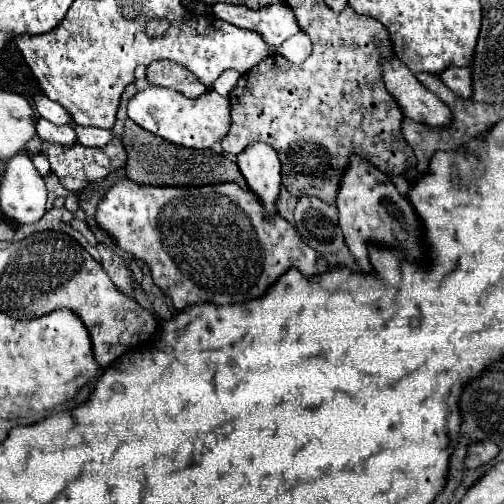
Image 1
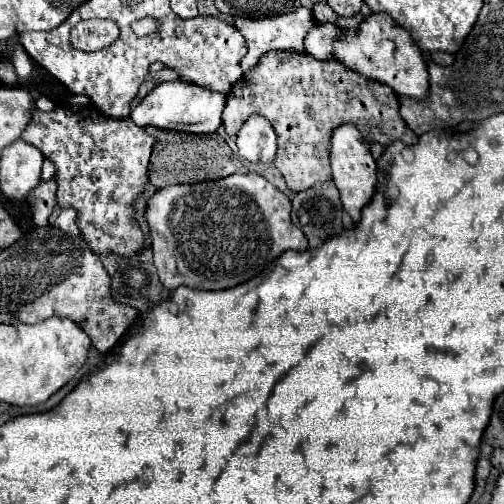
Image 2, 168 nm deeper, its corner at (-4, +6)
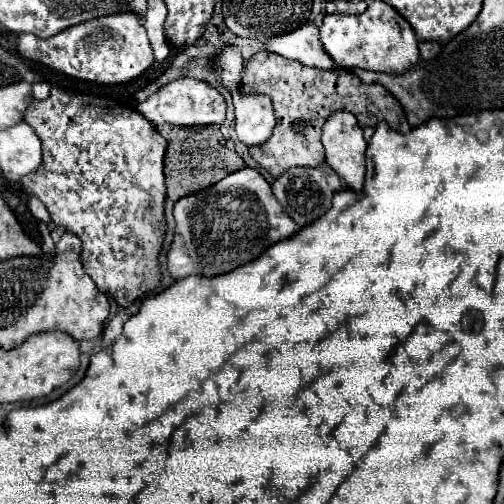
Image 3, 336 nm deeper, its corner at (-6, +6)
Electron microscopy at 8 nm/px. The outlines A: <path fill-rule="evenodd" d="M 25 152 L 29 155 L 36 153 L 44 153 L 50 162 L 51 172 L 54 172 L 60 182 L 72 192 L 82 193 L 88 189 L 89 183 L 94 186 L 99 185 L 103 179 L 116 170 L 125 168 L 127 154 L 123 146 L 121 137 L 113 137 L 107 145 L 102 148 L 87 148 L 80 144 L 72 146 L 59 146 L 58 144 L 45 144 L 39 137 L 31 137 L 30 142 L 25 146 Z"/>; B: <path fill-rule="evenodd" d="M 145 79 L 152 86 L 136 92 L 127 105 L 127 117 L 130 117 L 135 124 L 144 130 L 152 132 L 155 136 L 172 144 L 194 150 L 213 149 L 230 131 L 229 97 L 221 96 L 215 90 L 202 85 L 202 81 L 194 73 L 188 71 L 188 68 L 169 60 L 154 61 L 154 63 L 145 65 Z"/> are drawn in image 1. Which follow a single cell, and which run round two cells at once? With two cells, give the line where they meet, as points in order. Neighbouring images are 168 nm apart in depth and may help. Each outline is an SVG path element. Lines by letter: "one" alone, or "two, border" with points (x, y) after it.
A: one
B: two, border (152, 85), (176, 89), (191, 98), (195, 98), (209, 89)

